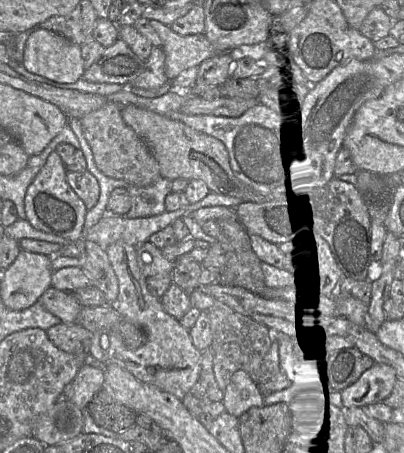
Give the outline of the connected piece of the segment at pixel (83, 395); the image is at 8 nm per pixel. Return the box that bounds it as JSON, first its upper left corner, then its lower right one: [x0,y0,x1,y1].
[71,364,104,409]

